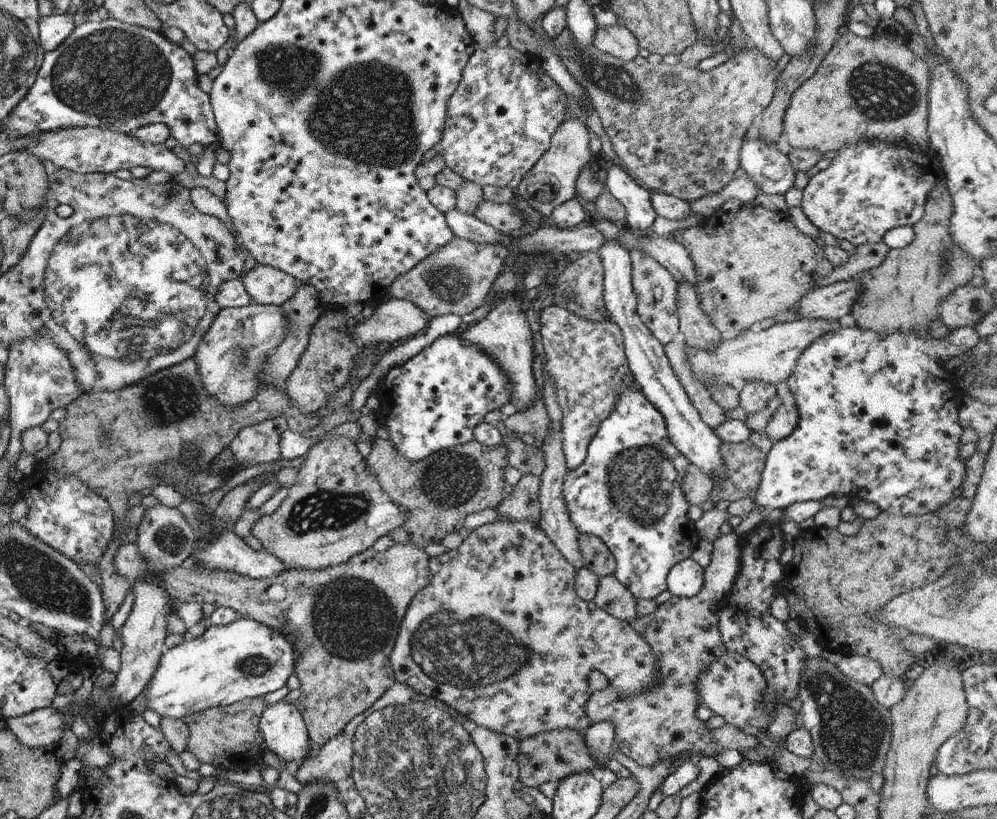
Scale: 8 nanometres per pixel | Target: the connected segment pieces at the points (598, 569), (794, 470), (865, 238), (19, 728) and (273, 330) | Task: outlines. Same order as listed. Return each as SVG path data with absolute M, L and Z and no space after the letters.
M583 533L577 536L577 542L583 567L596 574L598 578L614 573L615 558L600 538Z
M855 326L853 328L839 327L833 332L819 336L817 340L813 340L799 354L793 372L785 380L785 384L787 384L793 400L795 400L798 421L793 432L783 440L772 443L769 452L767 452L760 481L753 498L755 505L763 506L766 511L781 510L793 503L821 501L826 496L846 496L853 500L860 499L873 502L883 514L923 516L933 513L949 501L959 500L965 461L959 457L958 450L962 428L957 422L957 408L959 408L962 393L956 388L957 378L945 369L945 362L949 358L964 356L965 352L973 348L980 338L975 329L970 326L956 328L949 334L950 336L939 339L932 338L924 331L891 332L885 335Z
M859 140L838 150L831 164L808 180L802 189L800 207L821 232L829 232L855 247L875 244L892 228L914 227L923 216L928 192L937 184L933 174L941 177L939 172L939 162L927 162L923 154L912 148Z
M45 707L17 718L6 719L6 727L27 748L52 748L61 738L63 730L72 723L65 722L67 714Z
M252 302L247 306L220 309L195 348L195 362L205 392L229 408L255 398L262 384L260 376L265 354L281 344L287 336L287 328L289 322L277 305Z

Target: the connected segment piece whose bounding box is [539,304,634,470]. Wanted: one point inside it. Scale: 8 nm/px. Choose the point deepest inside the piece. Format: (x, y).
(585, 359)

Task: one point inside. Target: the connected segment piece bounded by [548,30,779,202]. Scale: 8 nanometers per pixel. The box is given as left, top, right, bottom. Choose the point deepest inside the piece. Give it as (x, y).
(676, 130)

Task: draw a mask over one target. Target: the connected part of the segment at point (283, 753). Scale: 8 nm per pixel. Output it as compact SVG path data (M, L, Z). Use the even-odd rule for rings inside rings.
M282 699L271 703L258 720L263 745L280 762L296 762L299 766L308 756L310 738L302 719L300 707Z

